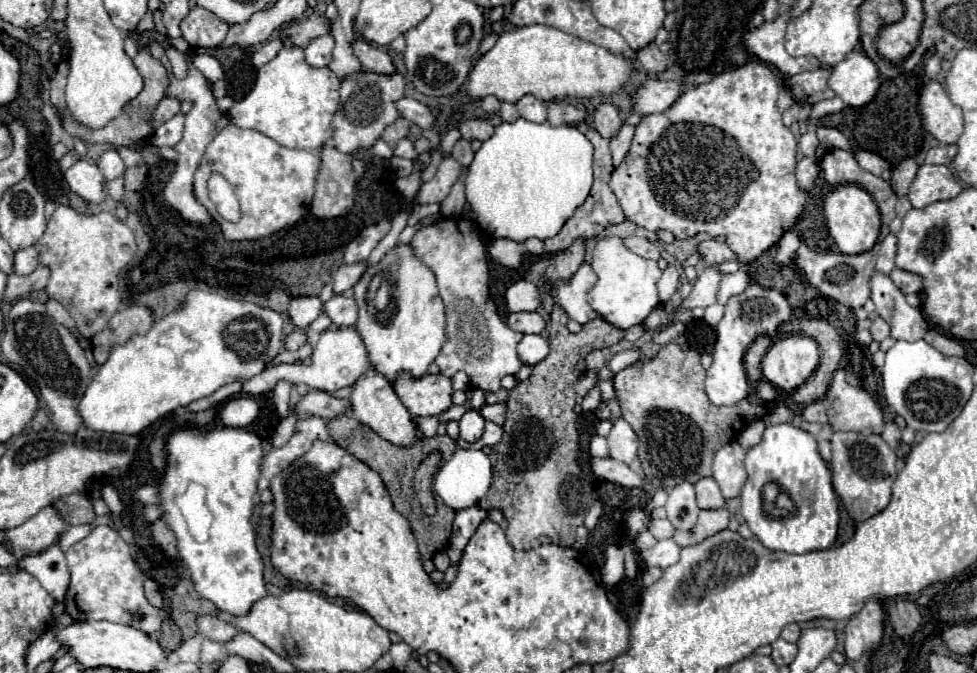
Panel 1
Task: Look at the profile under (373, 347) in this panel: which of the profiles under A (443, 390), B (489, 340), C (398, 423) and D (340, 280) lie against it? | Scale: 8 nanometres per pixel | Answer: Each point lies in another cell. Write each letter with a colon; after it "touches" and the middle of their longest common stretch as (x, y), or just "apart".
A: touches (410, 374)
B: touches (432, 272)
C: touches (382, 374)
D: touches (359, 278)

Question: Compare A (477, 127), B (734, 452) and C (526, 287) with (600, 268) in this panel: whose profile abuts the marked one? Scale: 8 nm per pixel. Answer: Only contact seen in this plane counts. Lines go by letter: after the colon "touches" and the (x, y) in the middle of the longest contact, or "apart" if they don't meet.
A: apart
B: apart
C: apart

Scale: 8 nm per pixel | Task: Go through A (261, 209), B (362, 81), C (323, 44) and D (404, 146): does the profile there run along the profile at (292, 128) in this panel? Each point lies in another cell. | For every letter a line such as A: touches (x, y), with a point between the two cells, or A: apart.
A: touches (271, 138)
B: touches (336, 110)
C: touches (309, 64)
D: apart

